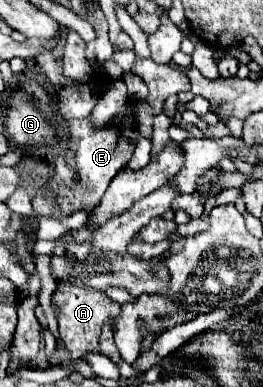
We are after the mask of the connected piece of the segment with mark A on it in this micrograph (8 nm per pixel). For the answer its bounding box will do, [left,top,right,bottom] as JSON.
[53,282,121,359]

